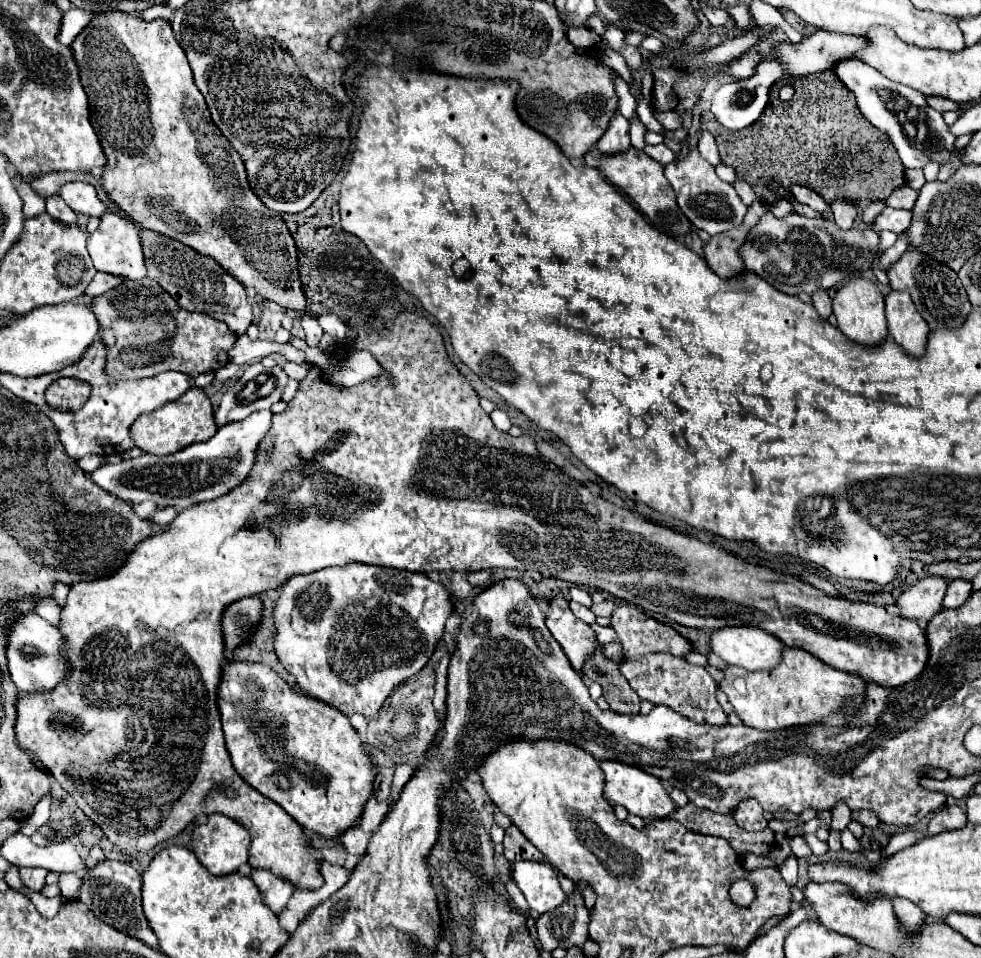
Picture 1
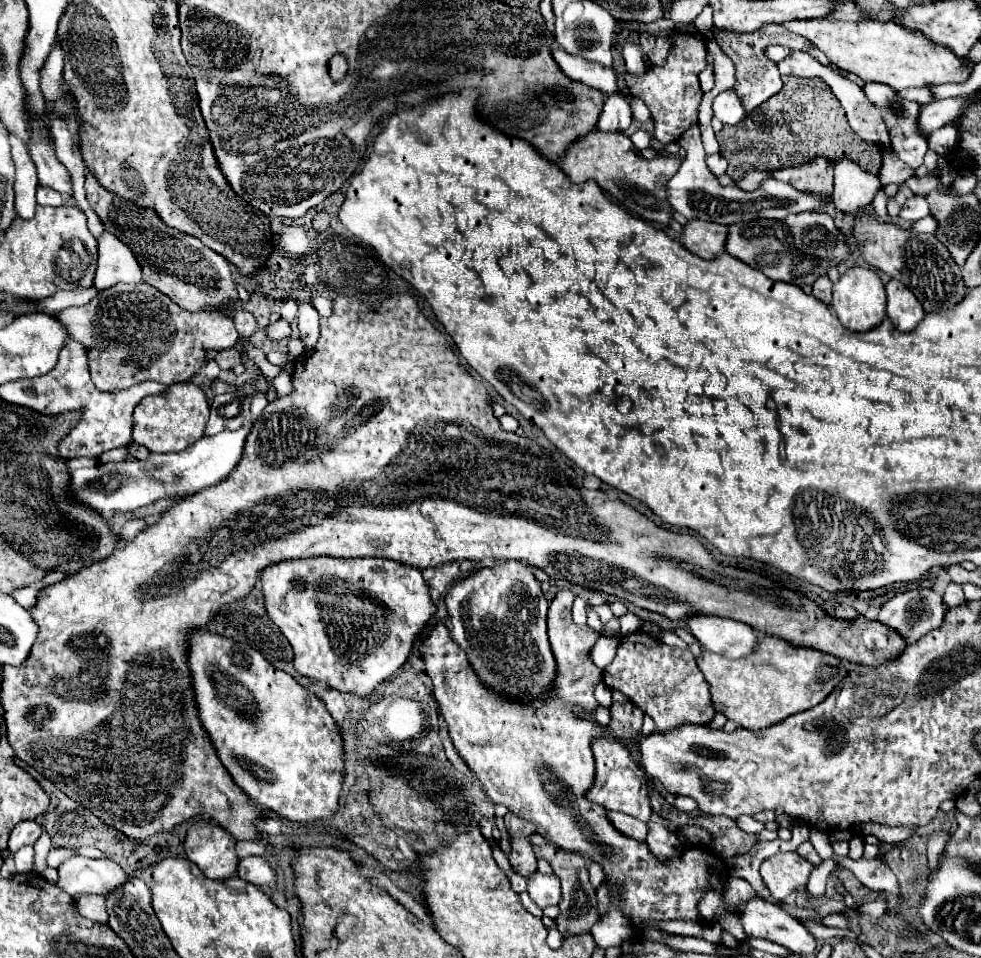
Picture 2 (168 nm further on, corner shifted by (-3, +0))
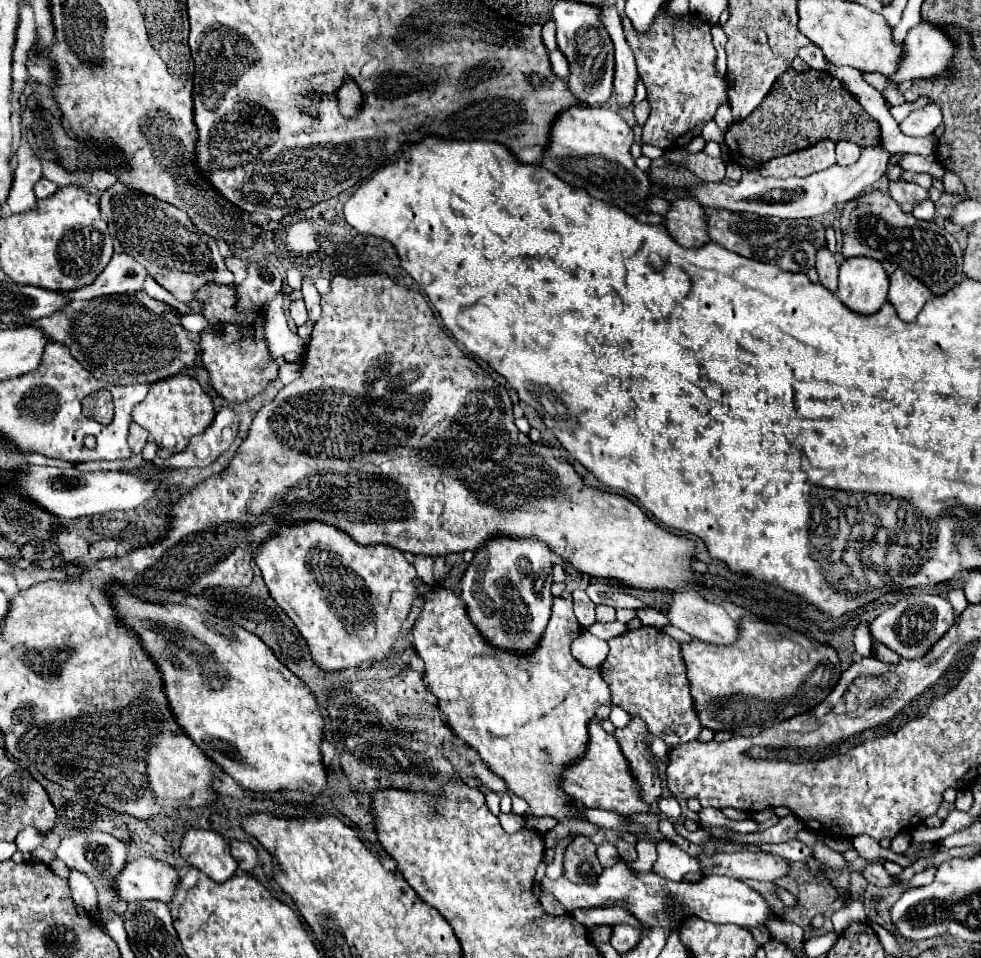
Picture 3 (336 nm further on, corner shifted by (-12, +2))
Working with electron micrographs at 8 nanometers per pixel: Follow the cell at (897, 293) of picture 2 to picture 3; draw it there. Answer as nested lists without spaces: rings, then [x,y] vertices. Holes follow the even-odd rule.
[[[896,269],[890,275],[888,301],[894,305],[902,321],[914,321],[930,297],[930,289],[904,269]]]

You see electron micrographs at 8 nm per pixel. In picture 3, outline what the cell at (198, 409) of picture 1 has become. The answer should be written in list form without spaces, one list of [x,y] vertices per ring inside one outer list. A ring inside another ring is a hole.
[[[176,375],[160,383],[150,385],[150,393],[132,411],[132,419],[142,425],[156,441],[160,449],[170,453],[182,453],[188,447],[190,437],[202,433],[214,419],[214,405],[200,383],[190,375]]]

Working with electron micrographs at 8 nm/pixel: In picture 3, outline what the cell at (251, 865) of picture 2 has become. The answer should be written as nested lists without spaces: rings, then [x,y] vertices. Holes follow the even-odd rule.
[[[232,841],[230,851],[232,851],[232,855],[236,857],[238,867],[240,867],[244,873],[250,875],[252,869],[256,867],[256,863],[258,863],[258,853],[256,853],[256,849],[254,849],[248,841]]]

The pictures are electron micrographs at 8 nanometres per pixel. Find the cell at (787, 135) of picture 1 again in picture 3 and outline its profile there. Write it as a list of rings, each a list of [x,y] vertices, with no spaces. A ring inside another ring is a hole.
[[[790,69],[778,79],[760,107],[752,111],[748,119],[732,123],[724,137],[732,163],[746,169],[758,169],[774,157],[790,155],[822,139],[846,139],[860,147],[878,147],[880,127],[830,73],[814,69],[798,73]]]

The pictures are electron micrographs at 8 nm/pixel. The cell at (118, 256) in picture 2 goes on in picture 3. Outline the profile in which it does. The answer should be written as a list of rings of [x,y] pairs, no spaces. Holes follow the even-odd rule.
[[[114,253],[106,269],[88,287],[74,289],[72,299],[94,299],[102,295],[140,291],[146,279],[144,267],[128,253]]]

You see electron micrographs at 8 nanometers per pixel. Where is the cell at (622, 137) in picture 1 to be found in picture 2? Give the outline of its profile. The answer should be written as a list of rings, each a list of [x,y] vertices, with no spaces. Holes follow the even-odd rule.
[[[621,93],[607,95],[597,127],[607,131],[625,131],[629,125],[631,125],[631,109],[625,97]]]

